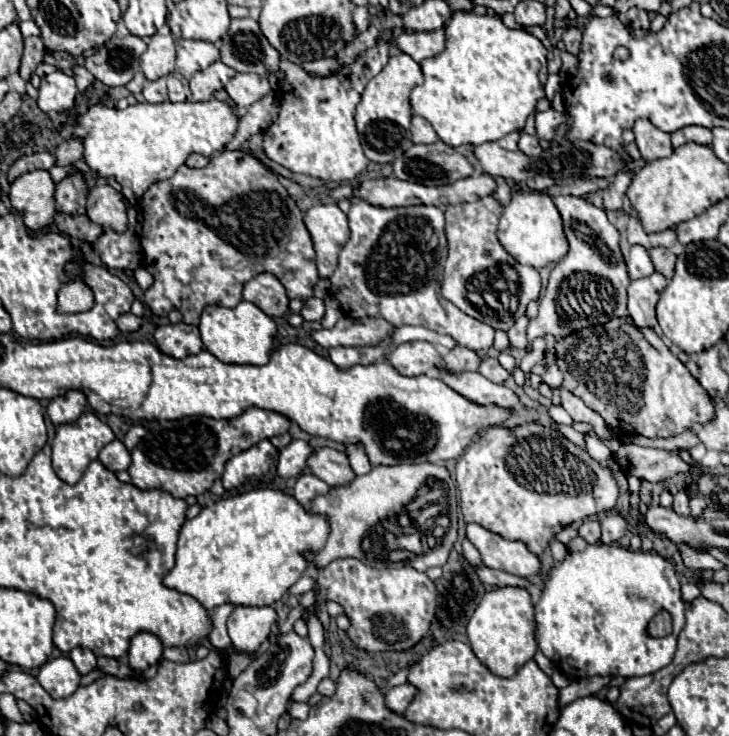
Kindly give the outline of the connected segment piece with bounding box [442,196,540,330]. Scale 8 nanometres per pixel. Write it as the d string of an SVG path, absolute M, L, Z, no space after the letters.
M480 198L476 202L466 202L466 204L456 204L456 206L446 206L446 238L448 238L448 260L444 264L444 280L442 280L442 296L448 298L452 304L456 304L464 314L490 324L492 328L498 330L508 330L514 322L514 316L506 316L504 308L502 310L494 310L488 306L478 308L476 304L472 304L466 298L466 282L474 276L480 274L488 268L494 266L502 266L508 264L512 266L518 276L520 276L520 290L518 290L518 298L522 300L522 306L518 306L516 316L522 316L526 312L528 302L538 300L540 294L540 274L536 268L532 266L522 266L518 264L510 254L506 254L506 250L502 248L502 244L496 238L496 228L498 228L498 218L502 214L502 206L492 198Z

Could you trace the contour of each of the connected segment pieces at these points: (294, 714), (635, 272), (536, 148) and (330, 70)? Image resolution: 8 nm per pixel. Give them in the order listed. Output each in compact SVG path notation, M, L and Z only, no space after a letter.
M292 702L288 706L290 718L298 718L298 720L306 720L308 718L308 710L310 710L310 706L304 704L304 702Z
M632 246L630 258L628 258L628 274L632 280L636 278L646 278L654 272L654 264L650 260L650 254L644 246Z
M526 132L520 134L518 146L520 146L520 150L522 150L524 154L528 154L528 156L540 156L540 154L542 154L542 148L540 148L538 138L536 138L536 136L530 136L530 134L526 134Z
M318 58L312 62L304 62L302 64L304 70L310 70L312 74L334 74L334 70L340 70L340 64L336 62L336 58Z

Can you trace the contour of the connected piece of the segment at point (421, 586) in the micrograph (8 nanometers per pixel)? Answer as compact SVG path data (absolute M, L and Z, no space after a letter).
M356 558L334 560L318 570L318 598L342 604L350 616L350 640L364 650L408 650L420 642L436 612L436 586L412 566L396 570L376 570Z

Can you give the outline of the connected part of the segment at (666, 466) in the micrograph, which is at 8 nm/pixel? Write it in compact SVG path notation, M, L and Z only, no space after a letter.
M622 444L618 452L614 454L614 458L622 466L622 470L626 470L628 474L640 480L642 478L670 478L678 472L690 470L690 466L672 452L644 448L636 444Z

